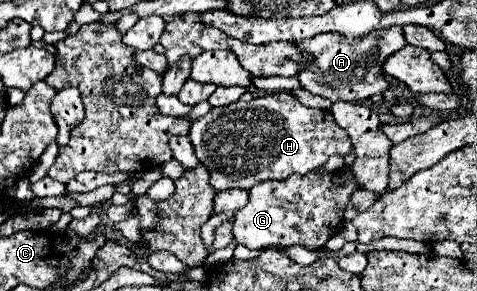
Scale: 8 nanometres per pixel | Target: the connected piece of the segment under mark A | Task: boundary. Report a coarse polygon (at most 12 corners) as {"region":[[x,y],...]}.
{"region":[[398,25],[364,37],[298,41],[314,63],[296,75],[328,101],[388,89],[384,57],[406,45]]}

